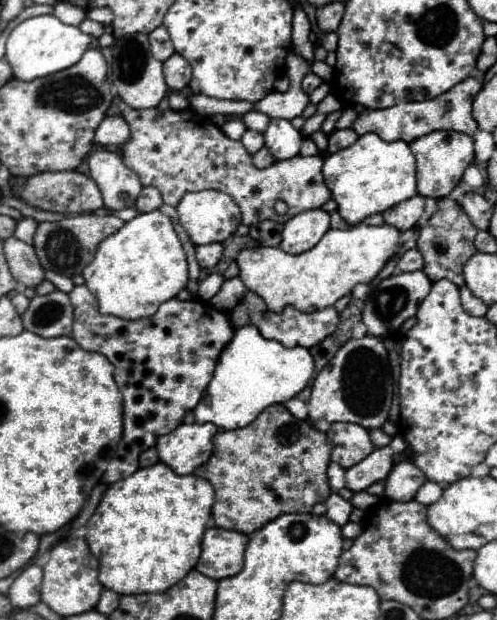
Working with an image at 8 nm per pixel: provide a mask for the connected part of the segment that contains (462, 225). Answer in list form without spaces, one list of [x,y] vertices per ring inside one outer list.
[[[444,197],[440,201],[438,211],[430,217],[428,225],[420,229],[420,237],[418,237],[418,251],[424,257],[424,271],[426,271],[426,275],[432,281],[450,279],[452,283],[462,287],[464,285],[462,267],[476,253],[476,247],[474,247],[476,233],[478,233],[478,229],[472,225],[472,221],[462,211],[462,207],[456,201],[450,201],[448,197]]]

